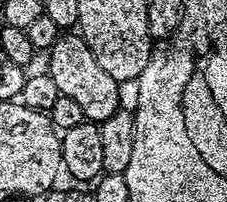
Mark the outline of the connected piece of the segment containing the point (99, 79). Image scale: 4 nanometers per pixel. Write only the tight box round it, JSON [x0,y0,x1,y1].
[46,32,121,122]

